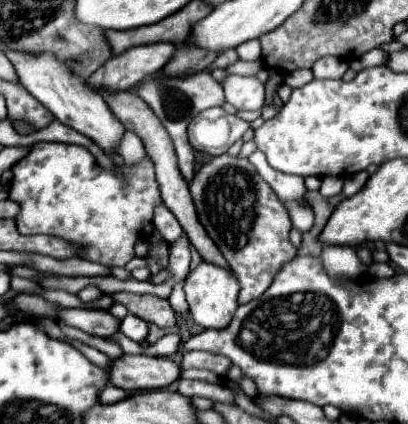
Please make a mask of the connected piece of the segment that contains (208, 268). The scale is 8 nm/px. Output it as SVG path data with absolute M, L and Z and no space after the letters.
M209 263L197 265L195 271L189 273L185 283L187 303L189 303L189 315L191 319L203 327L203 329L225 329L237 309L237 295L239 295L239 283L233 273L225 271L223 267L213 267Z

